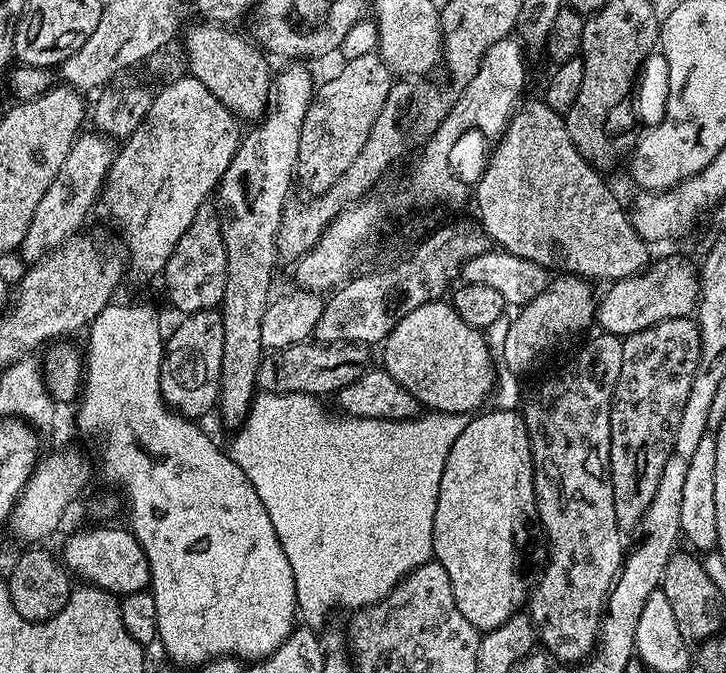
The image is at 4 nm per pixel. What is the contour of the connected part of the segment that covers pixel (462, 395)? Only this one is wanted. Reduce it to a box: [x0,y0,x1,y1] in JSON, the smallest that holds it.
[382,299,494,414]

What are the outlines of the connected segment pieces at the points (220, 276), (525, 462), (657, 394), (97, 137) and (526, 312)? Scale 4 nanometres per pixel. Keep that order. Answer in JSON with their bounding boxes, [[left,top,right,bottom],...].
[[162,202,227,314],[432,407,542,630],[610,316,700,530],[18,130,118,262],[502,274,598,377]]

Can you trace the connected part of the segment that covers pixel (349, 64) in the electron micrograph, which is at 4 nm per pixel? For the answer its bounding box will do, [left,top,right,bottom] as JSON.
[295,53,394,195]

